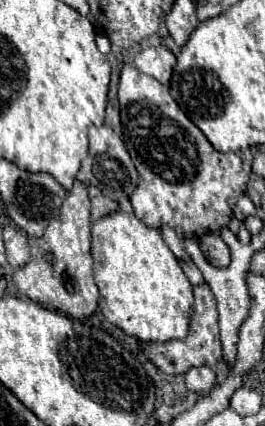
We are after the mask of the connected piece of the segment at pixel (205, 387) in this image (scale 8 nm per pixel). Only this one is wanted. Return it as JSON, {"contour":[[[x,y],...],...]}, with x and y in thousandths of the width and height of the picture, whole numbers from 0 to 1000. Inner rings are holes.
{"contour":[[[732,862],[702,876],[702,908],[732,923],[785,923],[815,904],[815,880],[792,862]]]}

